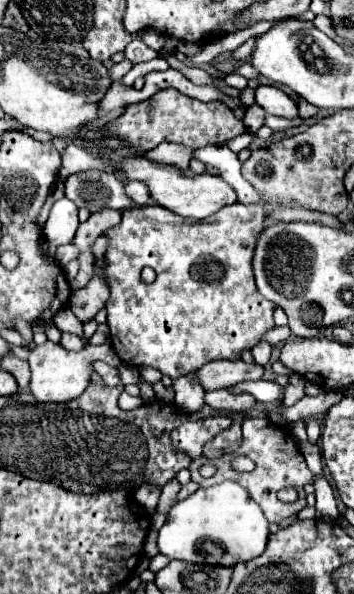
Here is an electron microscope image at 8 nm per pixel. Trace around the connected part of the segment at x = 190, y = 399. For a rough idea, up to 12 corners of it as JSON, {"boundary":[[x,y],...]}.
{"boundary":[[191,374],[173,382],[175,406],[193,414],[203,408],[205,390]]}

